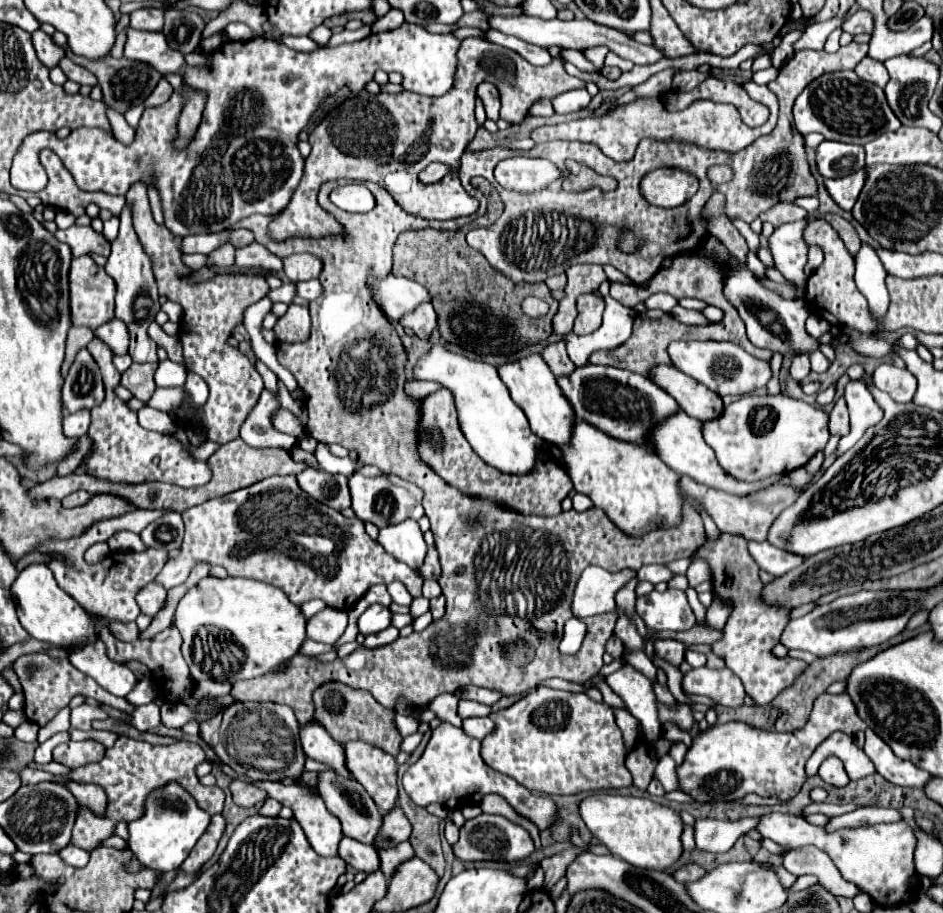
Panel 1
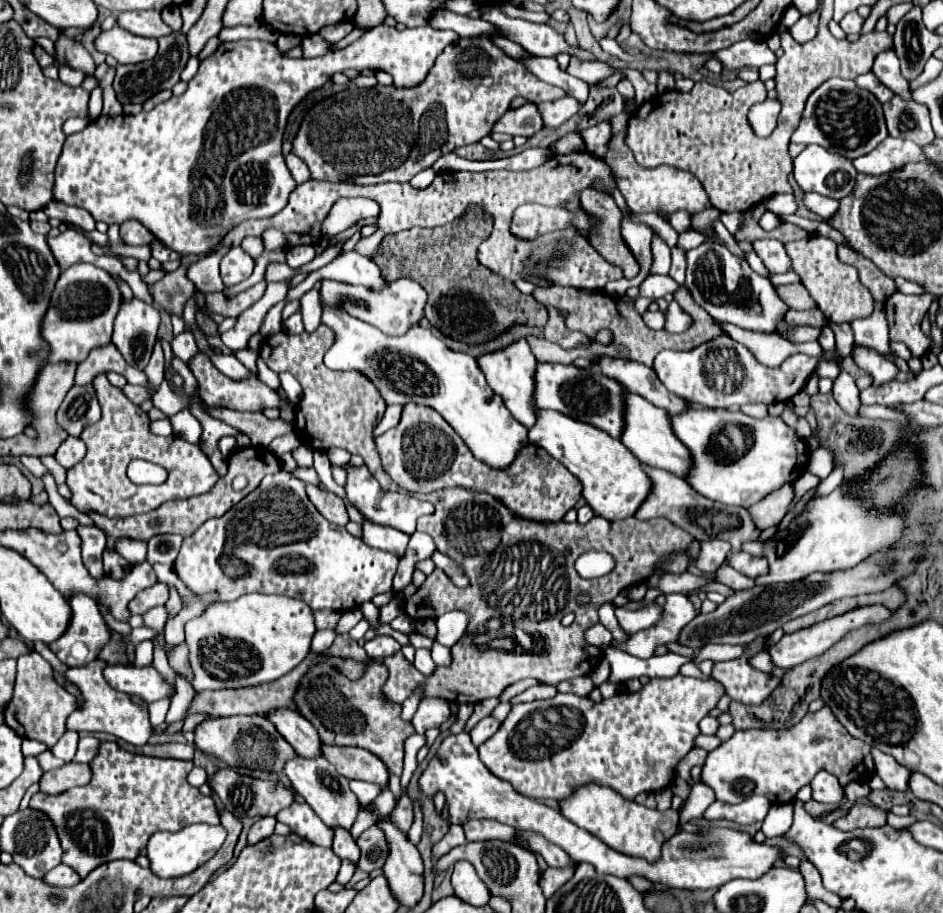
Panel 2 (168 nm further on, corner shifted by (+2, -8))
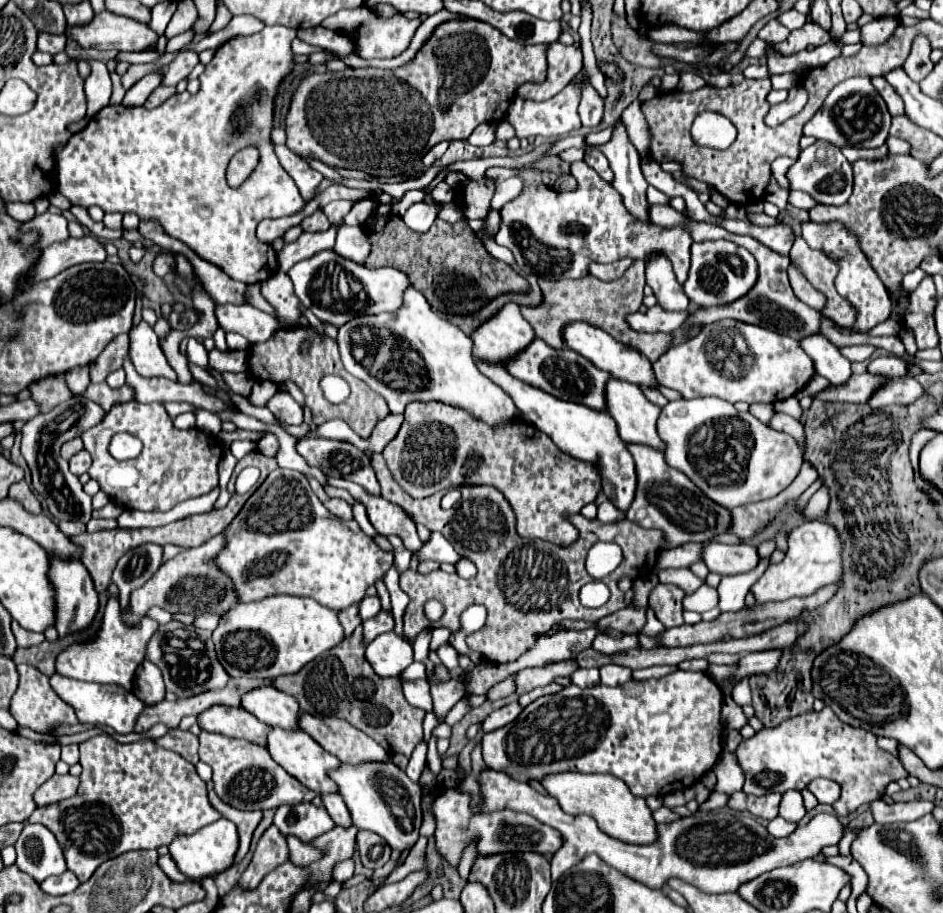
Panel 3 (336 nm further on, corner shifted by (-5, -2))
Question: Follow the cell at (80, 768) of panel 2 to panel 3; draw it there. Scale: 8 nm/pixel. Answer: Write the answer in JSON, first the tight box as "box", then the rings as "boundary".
{"box":[34,775,80,807],"boundary":[[[54,775],[50,777],[46,783],[42,783],[36,793],[34,793],[34,803],[36,807],[44,807],[44,805],[52,805],[58,801],[64,801],[66,797],[72,797],[78,789],[80,779],[72,777],[72,775]]]}

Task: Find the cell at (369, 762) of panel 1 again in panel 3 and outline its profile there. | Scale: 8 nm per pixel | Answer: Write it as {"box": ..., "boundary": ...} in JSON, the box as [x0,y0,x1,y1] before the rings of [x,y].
{"box":[300,713,388,763],"boundary":[[[300,713],[300,729],[306,731],[324,751],[338,757],[342,763],[388,761],[388,753],[360,729],[348,725],[340,717],[312,717]]]}

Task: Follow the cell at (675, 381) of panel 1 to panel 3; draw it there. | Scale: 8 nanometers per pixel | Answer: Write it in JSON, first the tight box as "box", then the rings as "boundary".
{"box":[562,321,656,387],"boundary":[[[572,321],[572,323],[566,323],[562,327],[562,339],[566,341],[566,345],[570,349],[574,349],[576,353],[580,353],[588,361],[592,361],[596,367],[608,371],[612,377],[618,377],[618,379],[624,379],[624,381],[630,381],[630,383],[636,383],[636,385],[656,387],[656,377],[652,373],[652,363],[640,351],[618,343],[606,331],[602,331],[598,327],[592,327],[592,325],[586,325],[584,321]]]}

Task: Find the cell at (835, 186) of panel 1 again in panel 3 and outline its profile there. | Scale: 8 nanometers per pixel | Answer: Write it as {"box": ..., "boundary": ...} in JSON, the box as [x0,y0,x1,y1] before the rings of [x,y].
{"box":[788,191,816,209],"boundary":[[[790,191],[790,197],[788,197],[788,203],[792,207],[798,207],[798,209],[812,209],[816,205],[816,201],[812,197],[808,197],[808,193],[804,191]]]}

